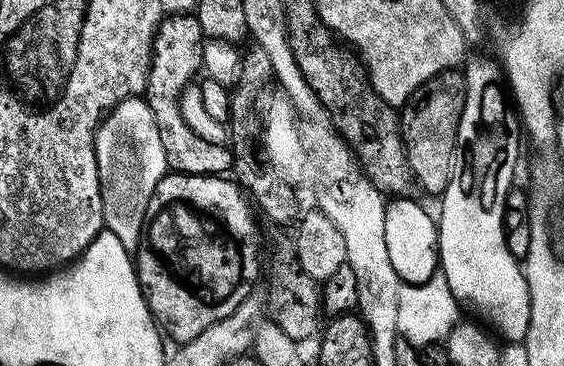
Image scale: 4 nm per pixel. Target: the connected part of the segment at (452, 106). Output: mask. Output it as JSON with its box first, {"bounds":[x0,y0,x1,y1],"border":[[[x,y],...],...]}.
{"bounds":[400,68,466,196],"border":[[[455,68],[436,75],[401,111],[400,133],[406,144],[406,159],[417,185],[419,182],[428,193],[434,196],[440,196],[445,192],[450,171],[454,168],[458,125],[465,103],[466,76],[461,69]]]}

